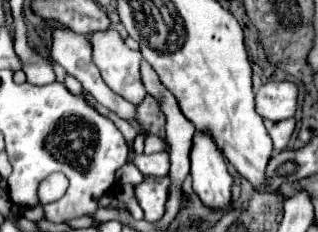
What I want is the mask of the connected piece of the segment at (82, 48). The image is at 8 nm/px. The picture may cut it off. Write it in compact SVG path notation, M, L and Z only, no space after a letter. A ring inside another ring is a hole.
M66 25L54 27L54 29L52 29L50 57L52 57L56 63L60 63L60 65L62 65L72 77L76 77L76 79L82 83L82 87L88 89L88 91L96 97L98 103L106 105L108 109L112 109L112 111L114 111L118 117L122 117L122 119L130 119L130 117L134 117L134 105L128 103L126 99L118 97L118 95L116 95L110 87L106 87L106 83L102 81L100 71L98 71L96 65L92 63L92 47L90 47L90 41L88 41L86 35L78 35L78 33L74 33L70 27L66 27Z

